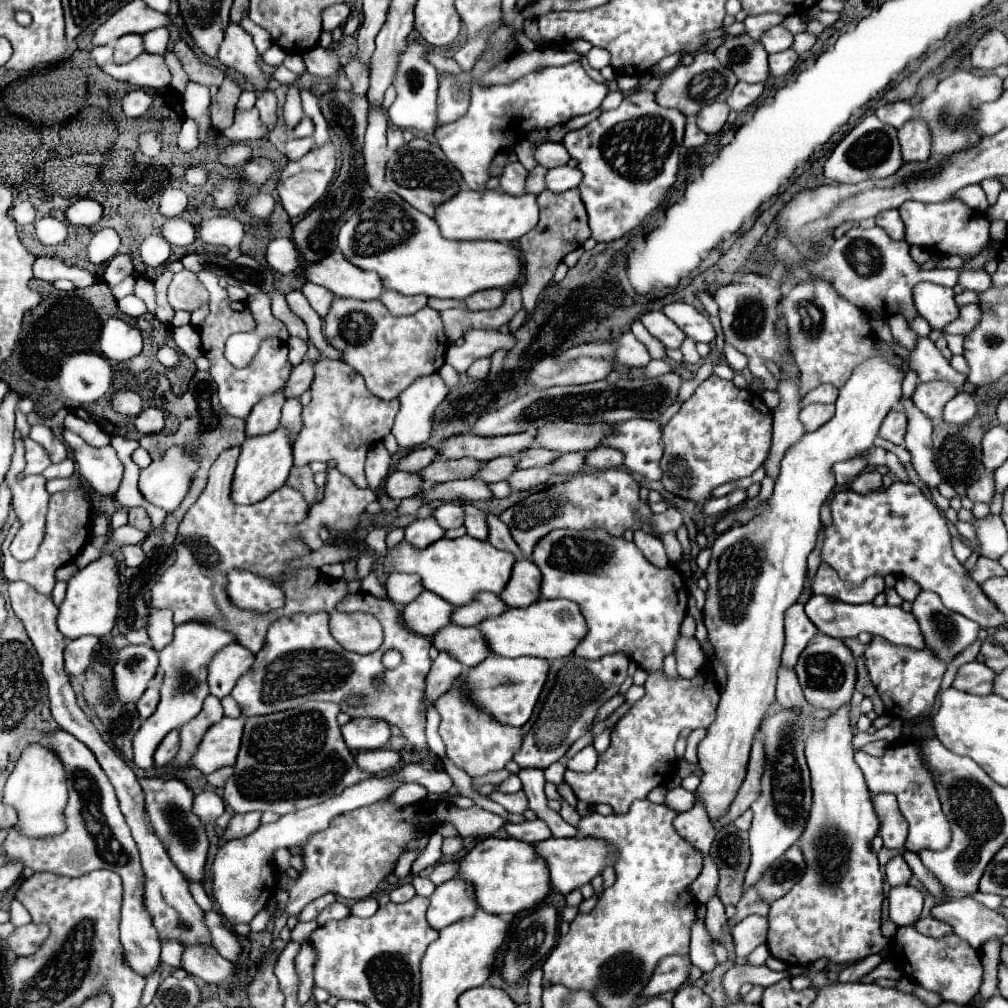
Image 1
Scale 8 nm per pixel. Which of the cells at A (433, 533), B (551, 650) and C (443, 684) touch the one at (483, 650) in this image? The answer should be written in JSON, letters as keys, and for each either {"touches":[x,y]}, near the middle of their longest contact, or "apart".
{"A":"apart","B":{"touches":[486,639]},"C":{"touches":[455,658]}}

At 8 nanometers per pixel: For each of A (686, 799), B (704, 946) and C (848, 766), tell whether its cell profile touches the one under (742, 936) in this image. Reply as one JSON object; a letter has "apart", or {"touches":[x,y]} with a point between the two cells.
{"A":"apart","B":"apart","C":{"touches":[767,929]}}

